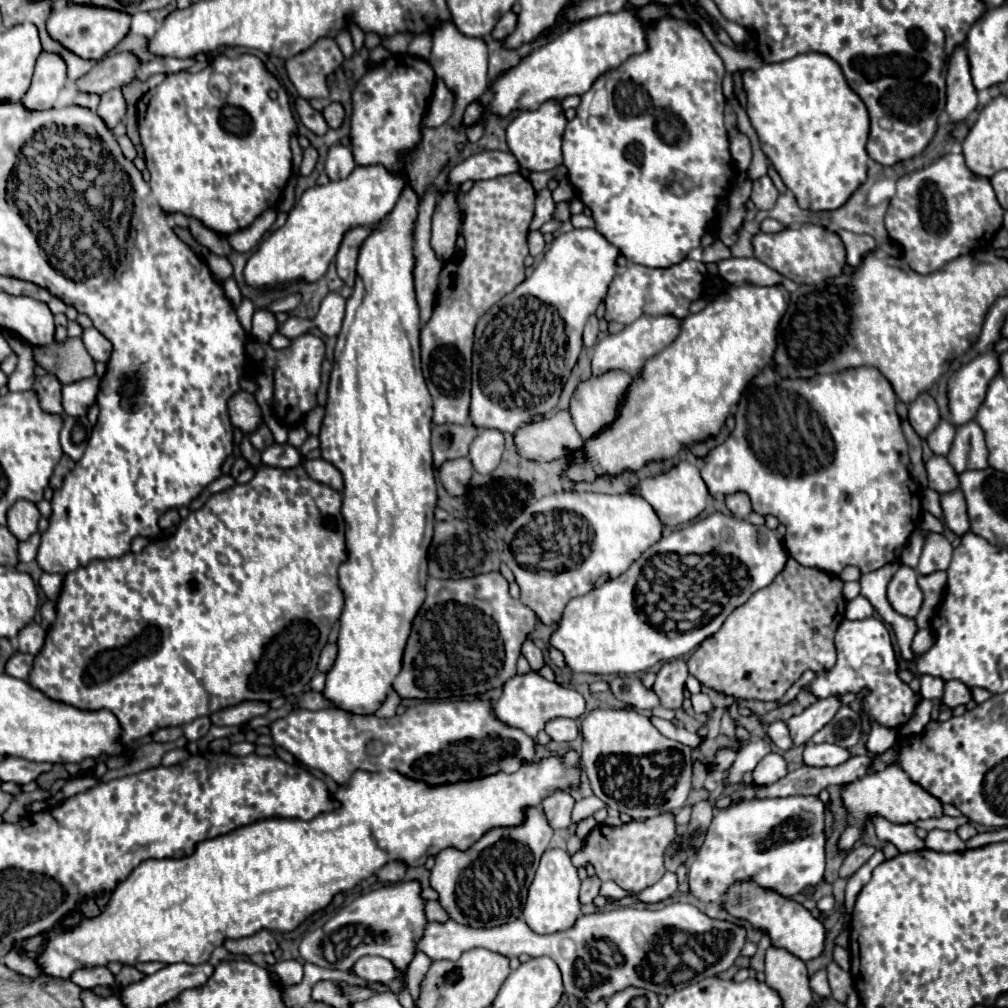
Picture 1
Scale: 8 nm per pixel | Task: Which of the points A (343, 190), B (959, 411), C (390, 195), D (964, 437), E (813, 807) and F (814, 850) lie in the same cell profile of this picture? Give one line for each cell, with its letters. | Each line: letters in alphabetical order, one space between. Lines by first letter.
A C
B
D
E F

